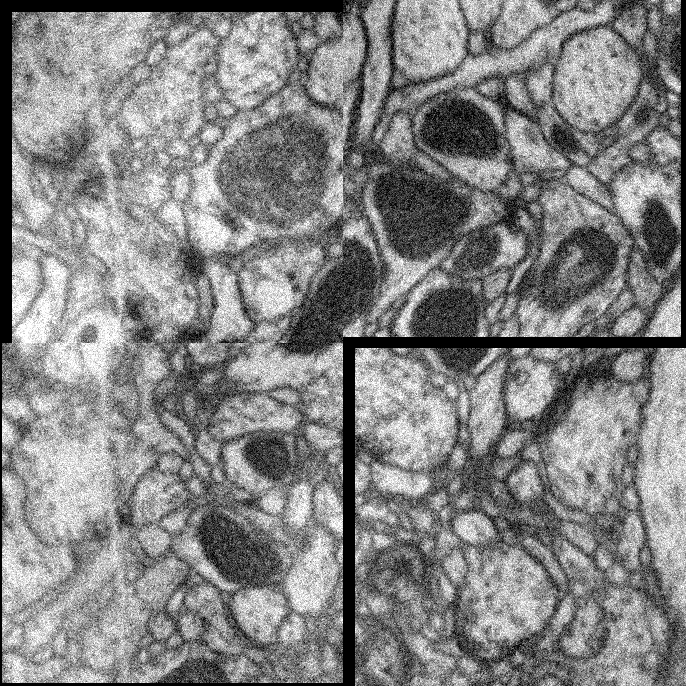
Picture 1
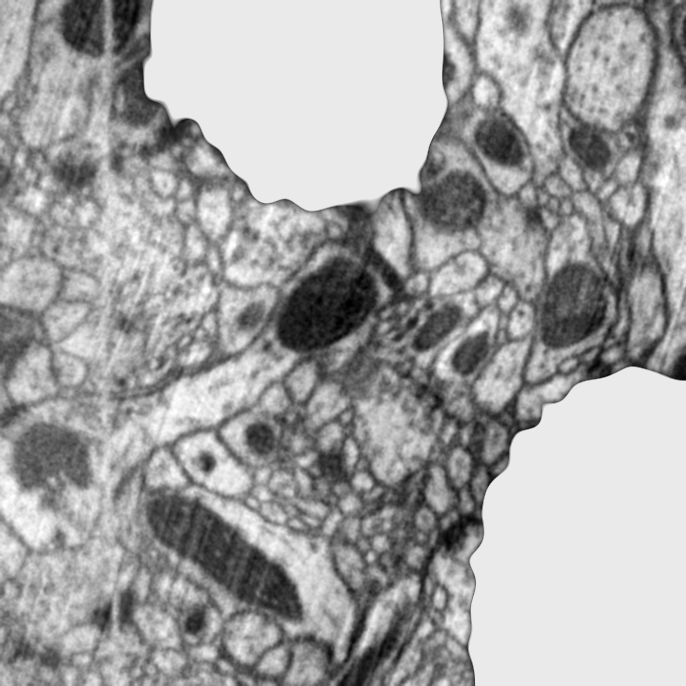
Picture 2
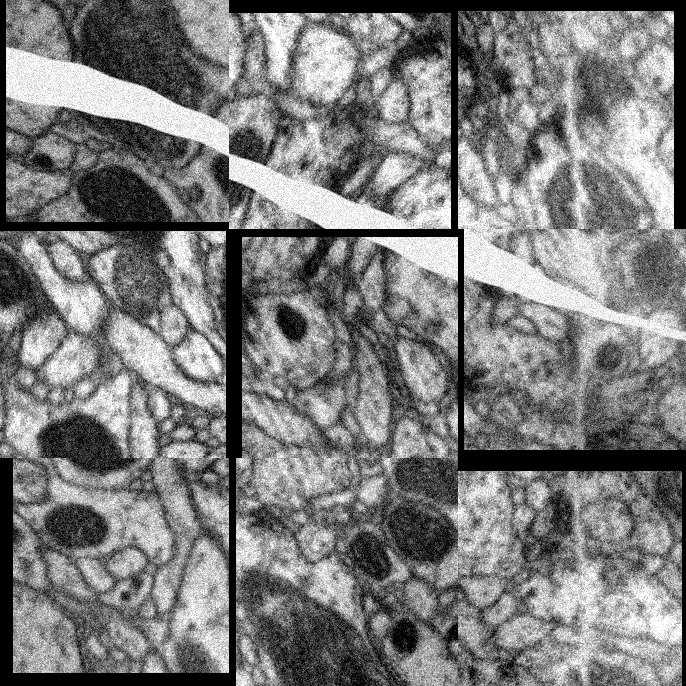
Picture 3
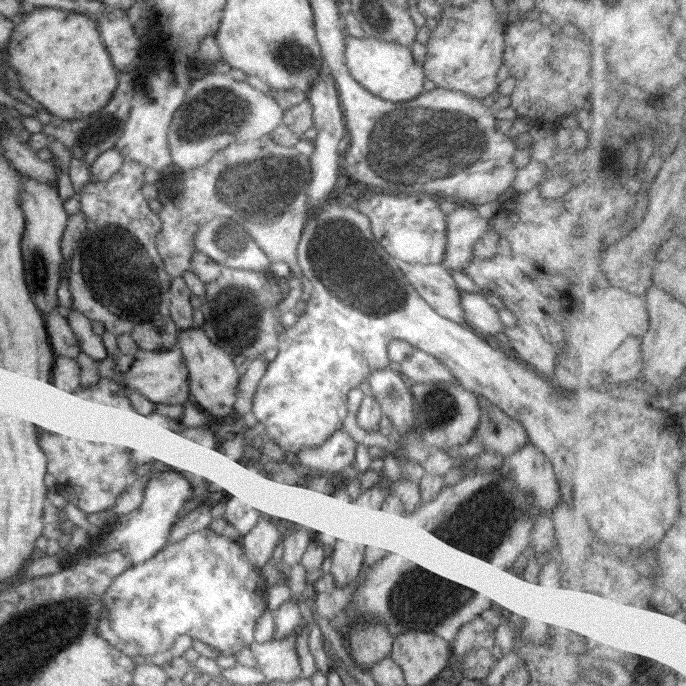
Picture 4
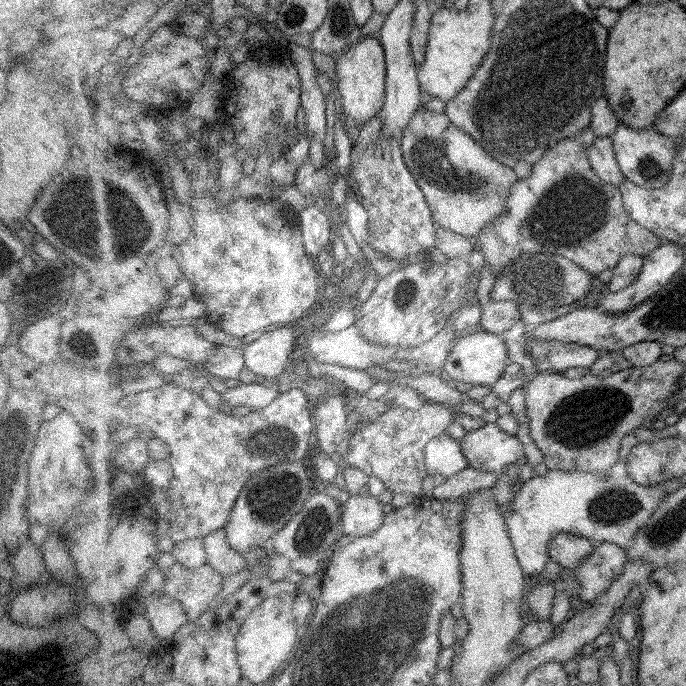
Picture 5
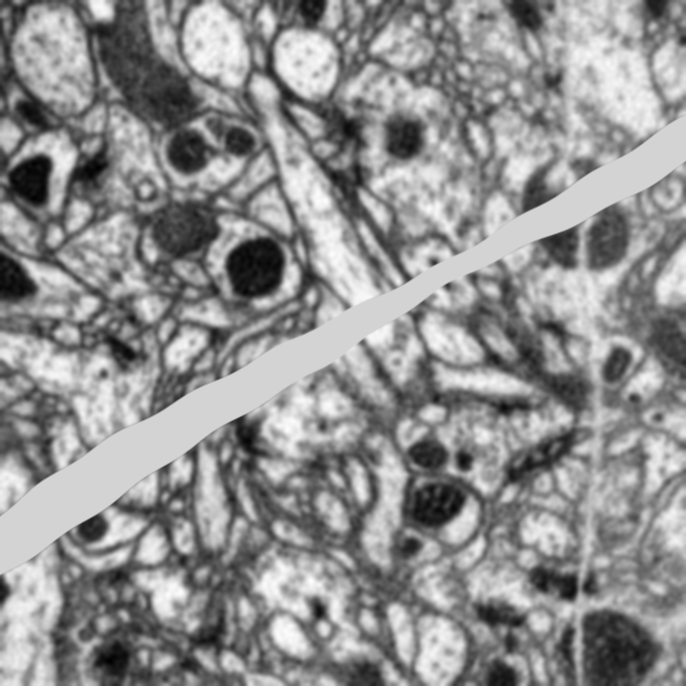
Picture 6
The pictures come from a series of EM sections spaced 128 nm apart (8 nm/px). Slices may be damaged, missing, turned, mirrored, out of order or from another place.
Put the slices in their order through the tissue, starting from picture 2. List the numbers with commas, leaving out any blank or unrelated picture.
2, 4, 1, 6, 5, 3

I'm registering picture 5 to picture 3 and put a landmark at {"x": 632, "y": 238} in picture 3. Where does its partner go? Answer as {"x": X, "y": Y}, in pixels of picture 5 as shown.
{"x": 77, "y": 254}

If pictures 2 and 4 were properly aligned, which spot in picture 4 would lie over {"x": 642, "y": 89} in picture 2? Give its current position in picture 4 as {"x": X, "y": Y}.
{"x": 34, "y": 89}

